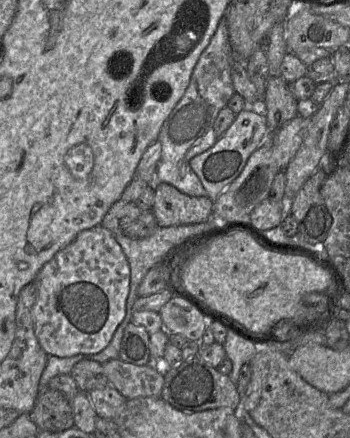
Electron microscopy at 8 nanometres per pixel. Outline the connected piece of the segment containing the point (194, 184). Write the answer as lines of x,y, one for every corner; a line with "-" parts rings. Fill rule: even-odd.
223,16
210,43
194,67
184,95
162,125
158,136
162,154
156,169
156,182
168,183
189,196
207,195
200,179
190,167
190,160
211,148
217,141
214,121
235,94
231,79
232,56
226,18

